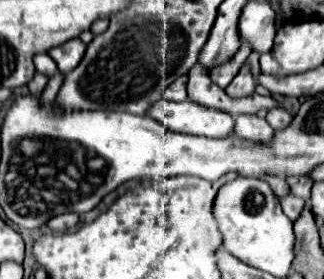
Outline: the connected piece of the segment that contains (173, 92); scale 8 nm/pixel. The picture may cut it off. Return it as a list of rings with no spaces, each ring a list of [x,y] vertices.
[[[186,75],[178,77],[178,79],[172,83],[172,87],[166,89],[166,97],[172,99],[172,101],[184,101],[184,99],[186,99],[186,81],[188,81]]]

